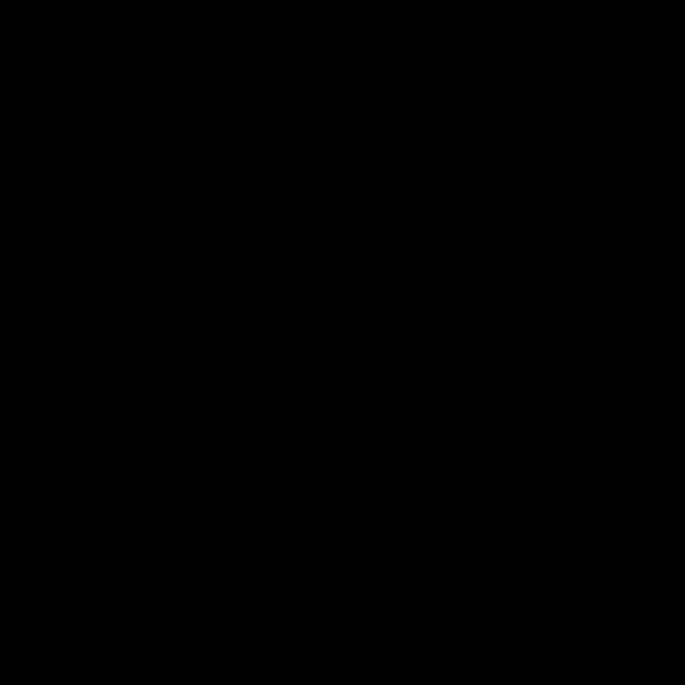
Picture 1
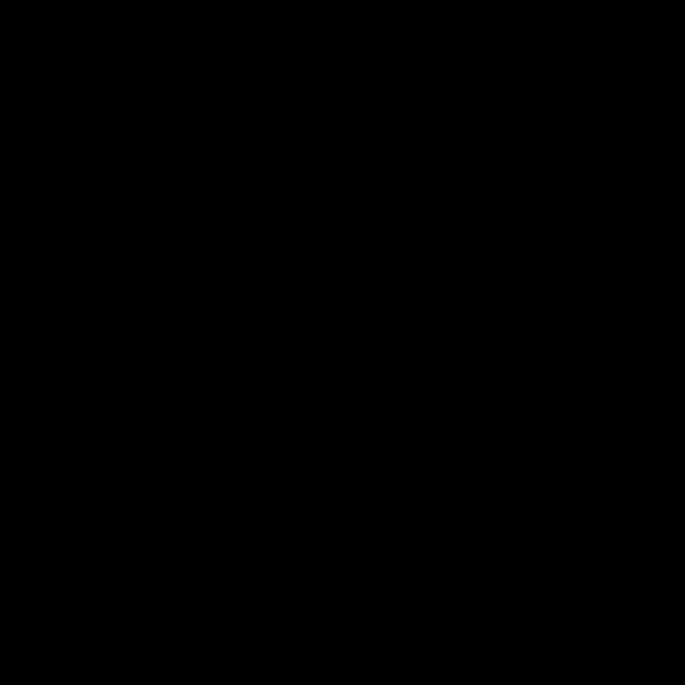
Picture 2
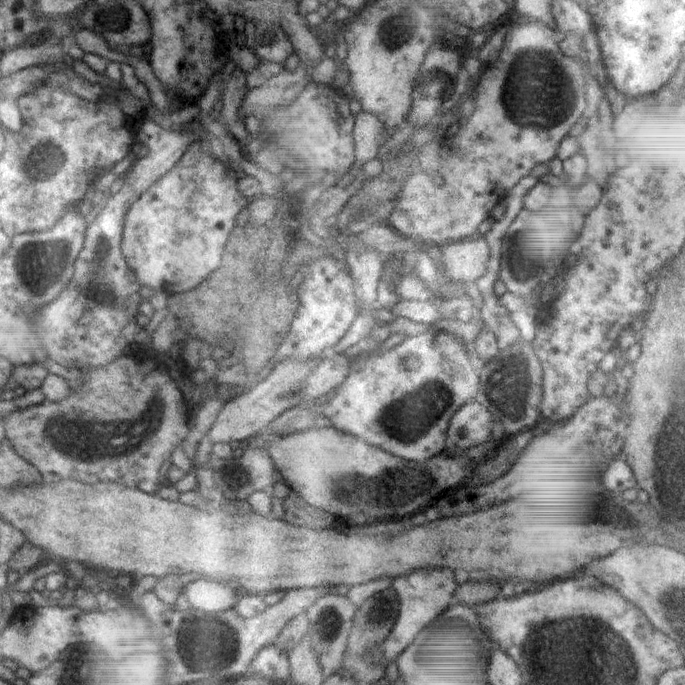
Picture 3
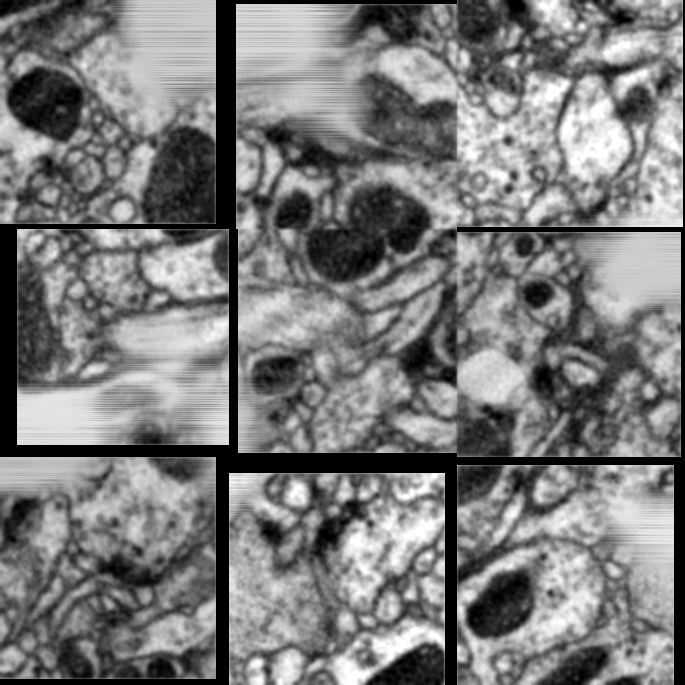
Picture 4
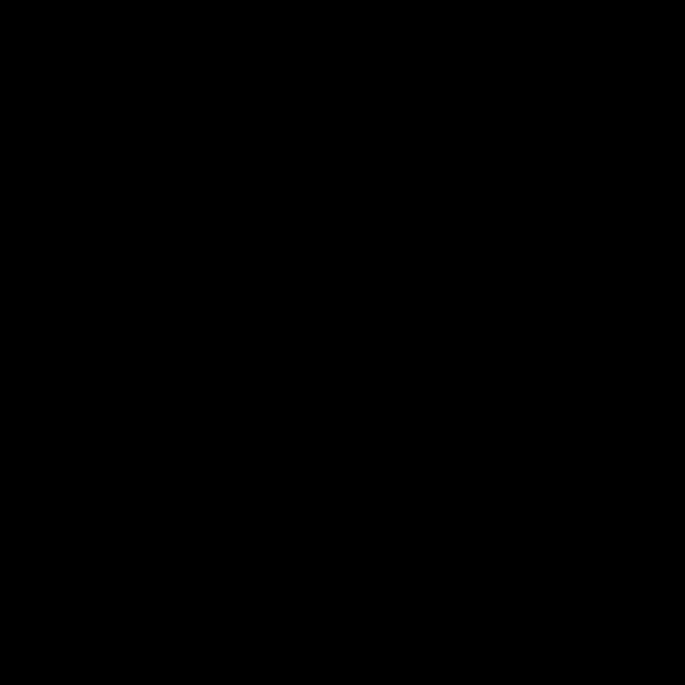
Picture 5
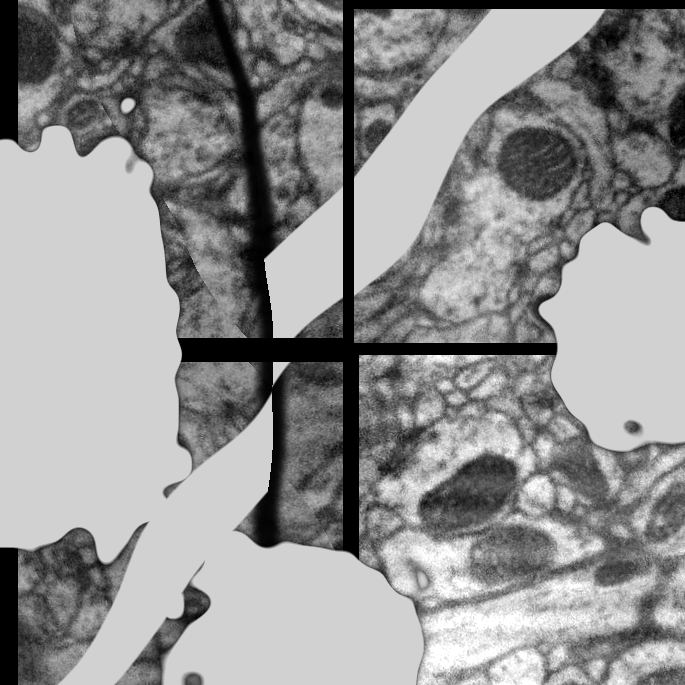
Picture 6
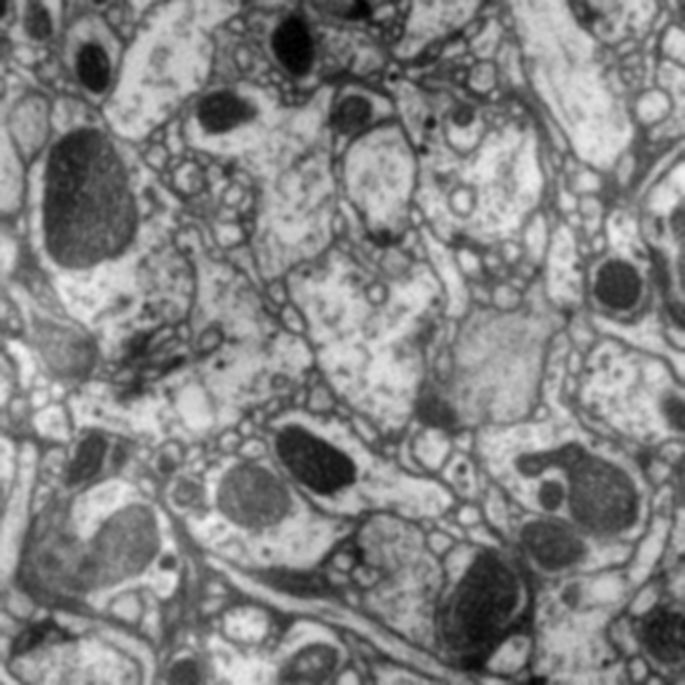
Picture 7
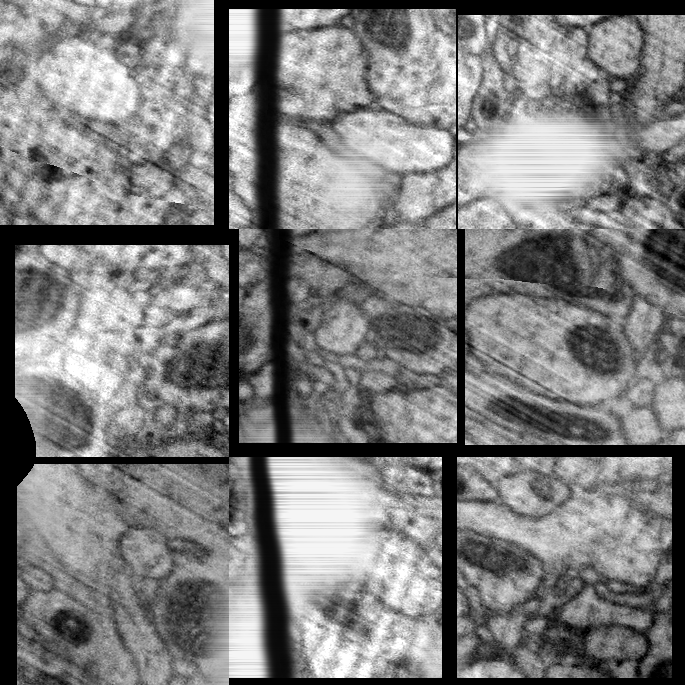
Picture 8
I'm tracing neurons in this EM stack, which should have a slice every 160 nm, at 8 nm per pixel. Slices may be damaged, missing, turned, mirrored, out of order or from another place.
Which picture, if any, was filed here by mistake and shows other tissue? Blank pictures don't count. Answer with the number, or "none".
8

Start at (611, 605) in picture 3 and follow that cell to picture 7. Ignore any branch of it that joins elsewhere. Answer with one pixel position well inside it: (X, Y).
(78, 678)

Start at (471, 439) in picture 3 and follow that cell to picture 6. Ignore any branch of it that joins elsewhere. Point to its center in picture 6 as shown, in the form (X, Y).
(538, 499)

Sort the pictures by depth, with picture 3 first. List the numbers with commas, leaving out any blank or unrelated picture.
3, 6, 4, 7

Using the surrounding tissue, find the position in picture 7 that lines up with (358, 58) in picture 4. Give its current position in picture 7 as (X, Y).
(134, 510)

